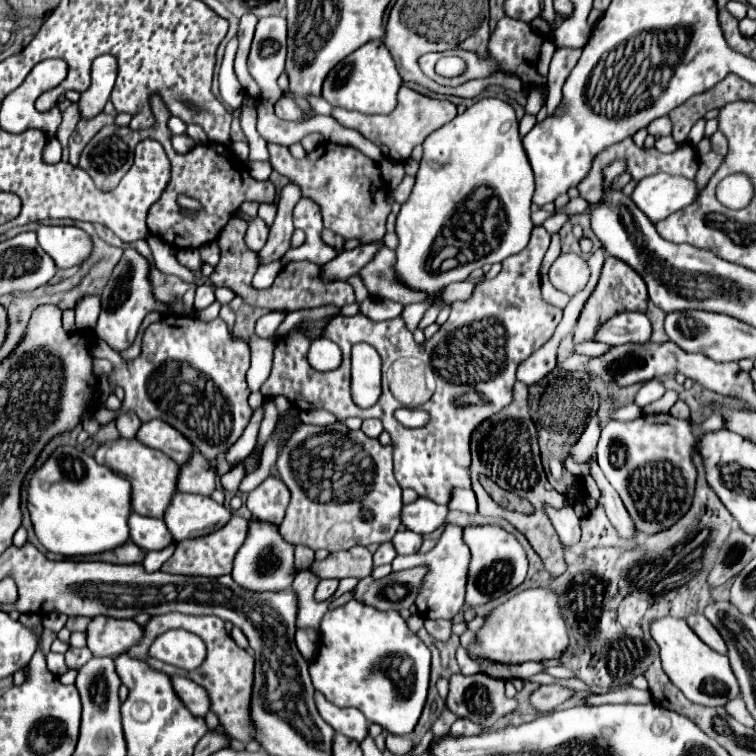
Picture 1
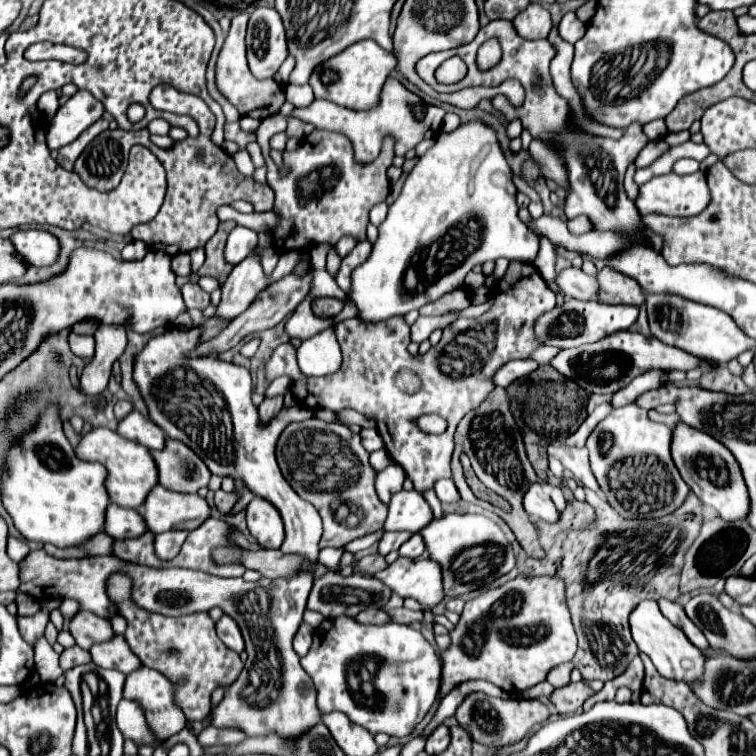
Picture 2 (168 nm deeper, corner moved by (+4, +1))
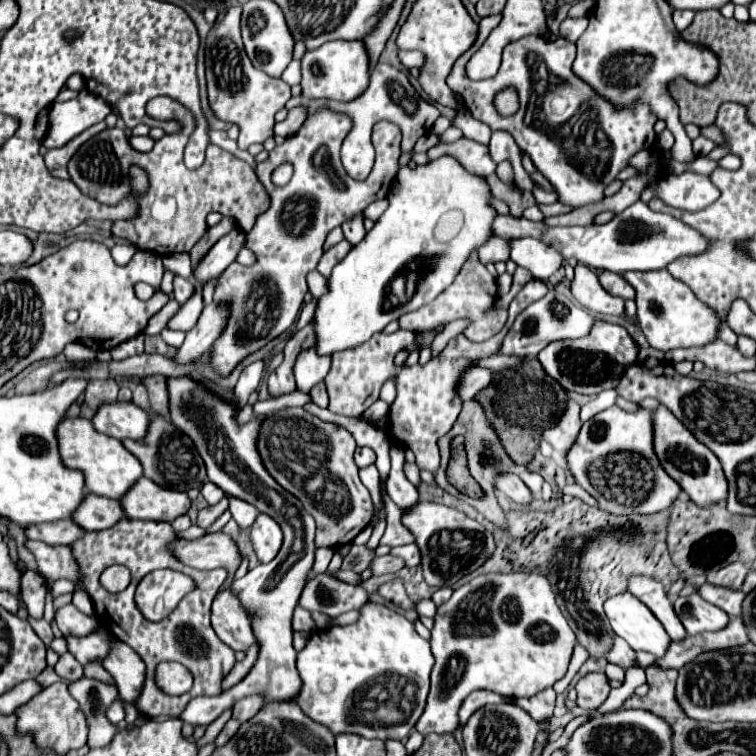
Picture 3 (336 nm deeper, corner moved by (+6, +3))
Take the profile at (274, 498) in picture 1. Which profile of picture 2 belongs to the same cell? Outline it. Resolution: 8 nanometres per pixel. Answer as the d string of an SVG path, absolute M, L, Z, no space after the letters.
M254 497L246 507L246 519L248 529L258 545L262 545L264 549L280 549L284 541L284 525L280 513L272 503Z

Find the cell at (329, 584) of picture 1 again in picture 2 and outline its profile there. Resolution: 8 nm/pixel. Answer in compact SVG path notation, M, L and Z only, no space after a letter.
M324 573L322 577L314 579L314 587L308 597L308 609L322 613L326 619L340 617L340 615L356 615L358 611L364 611L368 607L384 607L390 599L390 589L372 577L366 577L362 573L352 573L348 577L340 573Z

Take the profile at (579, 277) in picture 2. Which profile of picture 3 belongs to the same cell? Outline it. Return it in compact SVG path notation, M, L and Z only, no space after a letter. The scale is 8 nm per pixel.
M582 263L574 267L574 279L570 283L570 289L572 295L578 299L578 303L582 303L594 315L622 317L624 299L618 299L608 291L604 291L604 287L598 281L598 275L590 267Z

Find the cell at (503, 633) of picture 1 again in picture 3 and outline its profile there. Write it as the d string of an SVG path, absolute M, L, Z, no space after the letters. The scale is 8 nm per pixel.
M488 573L472 579L454 591L450 601L438 607L432 629L432 653L436 657L432 669L432 687L426 709L416 723L418 733L452 733L458 727L458 709L462 701L476 689L490 689L502 697L530 697L552 687L564 677L576 635L556 605L550 581L540 573Z

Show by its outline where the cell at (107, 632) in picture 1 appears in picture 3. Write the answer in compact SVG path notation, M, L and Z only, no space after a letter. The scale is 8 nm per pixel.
M72 603L56 611L56 623L64 637L70 637L70 635L84 637L84 635L90 635L98 627L96 617L80 613Z

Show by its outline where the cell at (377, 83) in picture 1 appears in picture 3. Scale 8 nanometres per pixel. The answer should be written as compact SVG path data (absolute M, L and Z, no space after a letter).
M328 41L302 57L302 97L304 99L336 99L354 101L370 85L370 55L364 41Z

